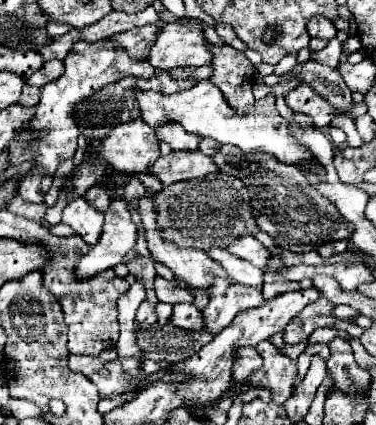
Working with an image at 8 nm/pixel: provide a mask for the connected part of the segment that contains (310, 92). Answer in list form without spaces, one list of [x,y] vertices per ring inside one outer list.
[[[301,83],[297,89],[287,93],[285,101],[295,113],[311,115],[319,129],[329,127],[333,117],[339,115],[339,111],[329,101],[325,101],[315,89],[311,89],[307,83]]]

